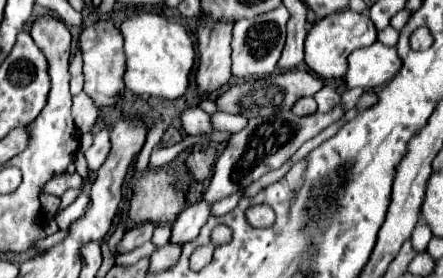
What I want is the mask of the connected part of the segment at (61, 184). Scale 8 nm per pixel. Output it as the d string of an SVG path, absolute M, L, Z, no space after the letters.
M62 173L62 175L52 177L52 179L44 185L44 191L50 193L50 195L60 197L66 189L70 189L70 187L80 187L80 183L82 183L82 179L80 179L78 173L74 173L74 175L70 175L70 173Z

